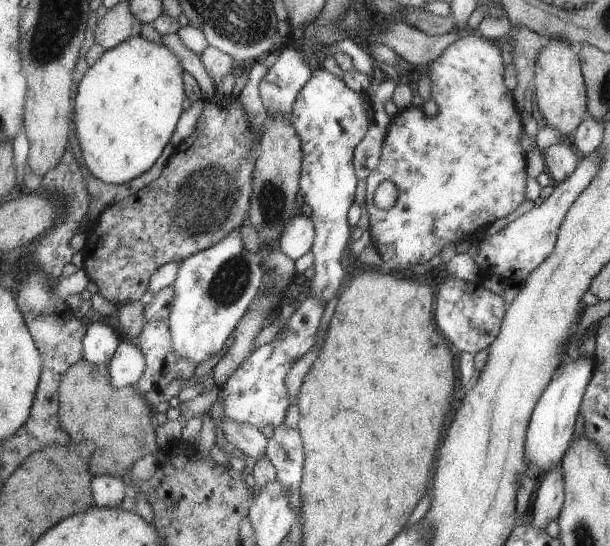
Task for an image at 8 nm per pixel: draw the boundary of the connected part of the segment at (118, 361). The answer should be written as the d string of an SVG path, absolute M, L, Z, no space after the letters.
M121 338L106 369L114 389L136 386L145 372L145 360L136 342Z

